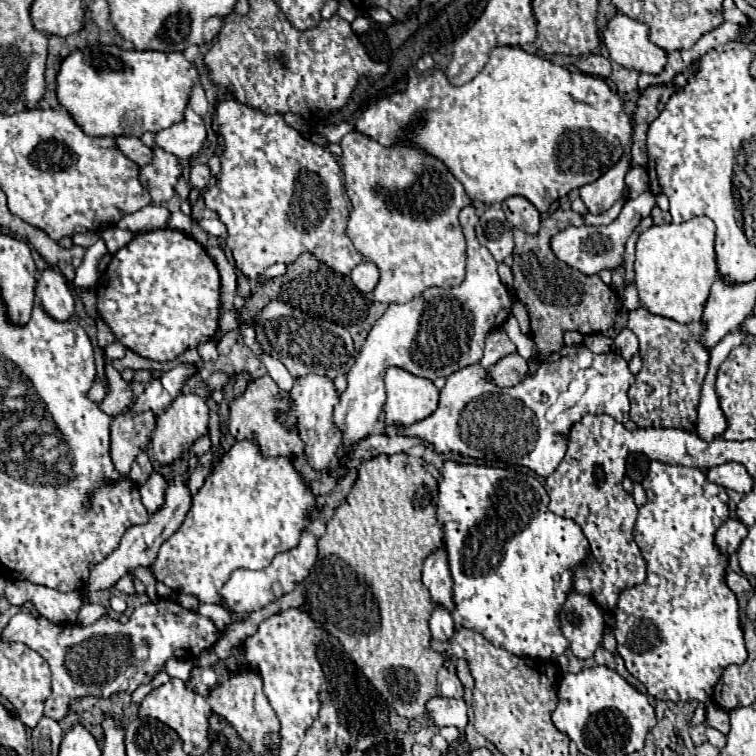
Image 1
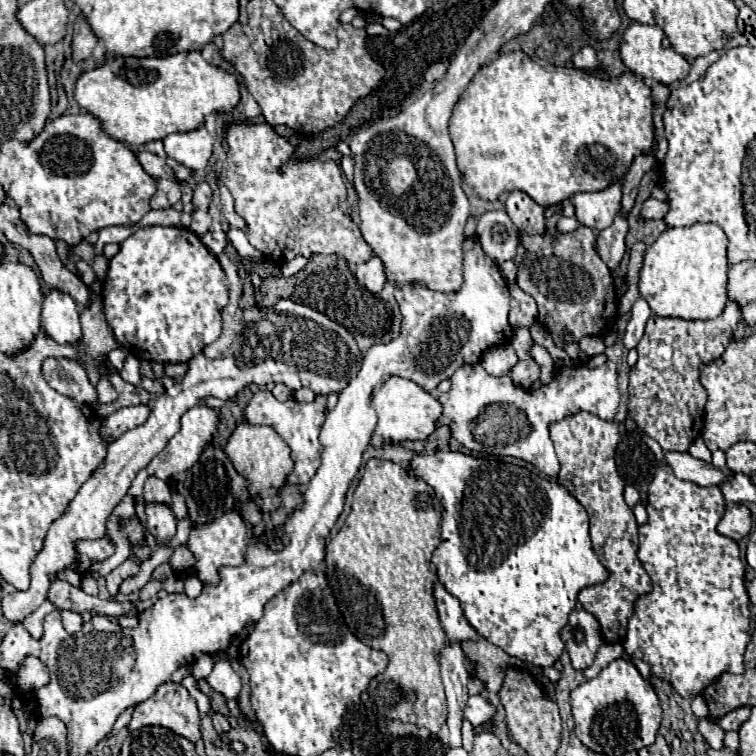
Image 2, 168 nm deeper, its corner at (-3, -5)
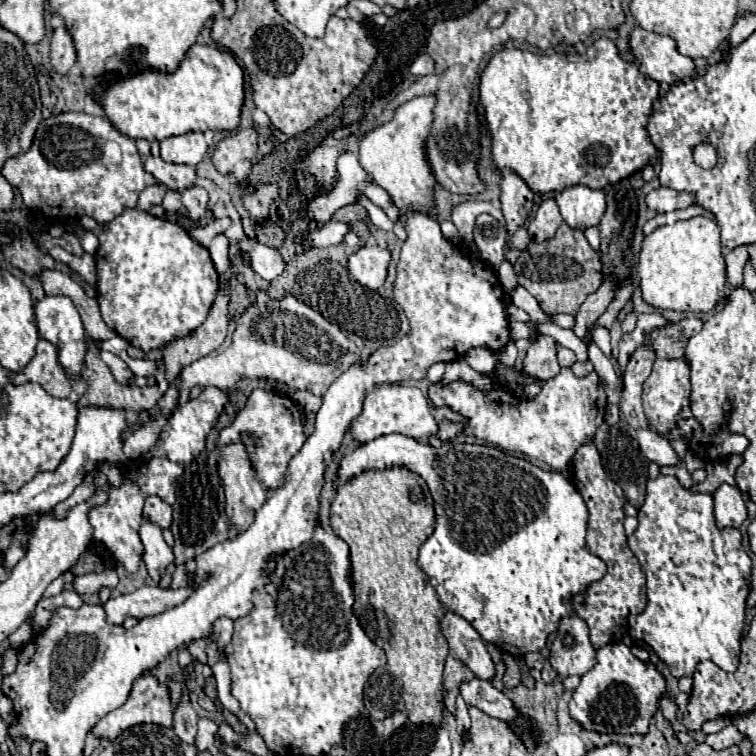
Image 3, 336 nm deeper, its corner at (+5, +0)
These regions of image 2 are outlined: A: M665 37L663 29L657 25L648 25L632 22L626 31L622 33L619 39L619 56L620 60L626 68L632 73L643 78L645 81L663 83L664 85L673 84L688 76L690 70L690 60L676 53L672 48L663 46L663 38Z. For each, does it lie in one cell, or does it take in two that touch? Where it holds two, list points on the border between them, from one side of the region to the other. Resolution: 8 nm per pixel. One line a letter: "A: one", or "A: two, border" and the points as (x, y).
A: one

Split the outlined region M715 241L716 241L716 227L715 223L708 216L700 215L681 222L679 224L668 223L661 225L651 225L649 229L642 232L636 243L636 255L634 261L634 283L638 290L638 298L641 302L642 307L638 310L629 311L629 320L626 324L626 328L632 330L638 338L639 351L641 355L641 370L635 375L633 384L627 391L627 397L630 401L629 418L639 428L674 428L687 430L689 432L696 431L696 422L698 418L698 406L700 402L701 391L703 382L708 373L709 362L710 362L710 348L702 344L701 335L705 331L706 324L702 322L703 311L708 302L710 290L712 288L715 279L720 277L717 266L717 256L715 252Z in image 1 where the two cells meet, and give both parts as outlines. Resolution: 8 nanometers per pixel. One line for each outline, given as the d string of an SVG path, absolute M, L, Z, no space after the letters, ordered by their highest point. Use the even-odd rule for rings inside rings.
M704 215L679 224L651 225L642 232L634 261L634 283L642 307L680 324L702 321L713 282L720 277L715 241L715 223Z
M645 307L629 311L628 316L626 328L637 335L642 361L641 370L627 391L630 420L639 428L696 431L701 391L710 362L710 348L701 340L706 324L702 321L680 324L651 314Z

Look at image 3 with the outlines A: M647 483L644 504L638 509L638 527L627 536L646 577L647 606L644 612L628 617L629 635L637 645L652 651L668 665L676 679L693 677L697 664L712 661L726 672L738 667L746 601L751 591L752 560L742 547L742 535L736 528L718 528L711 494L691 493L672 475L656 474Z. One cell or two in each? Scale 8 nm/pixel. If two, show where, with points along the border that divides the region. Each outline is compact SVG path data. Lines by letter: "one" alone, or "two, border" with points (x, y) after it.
A: one

